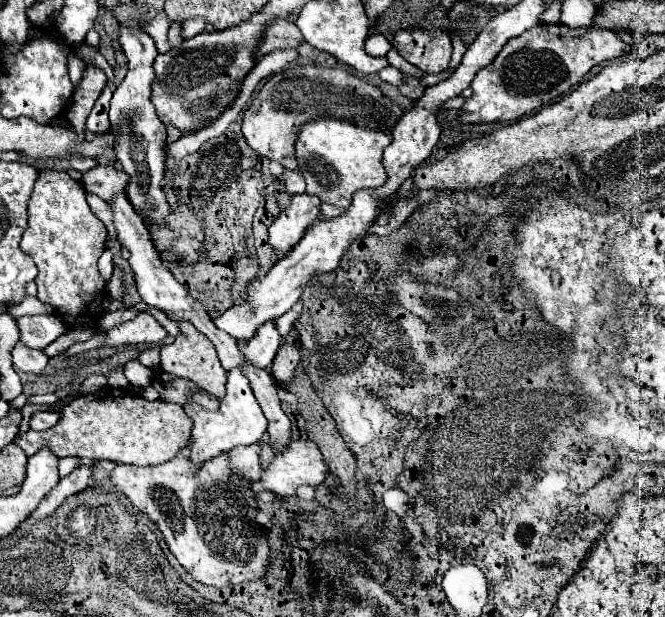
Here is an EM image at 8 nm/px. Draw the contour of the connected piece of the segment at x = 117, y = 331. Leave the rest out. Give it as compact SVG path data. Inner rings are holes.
M138 314L134 320L120 324L106 332L108 340L106 346L122 348L126 344L158 344L162 342L168 332L166 328L152 316L152 314Z

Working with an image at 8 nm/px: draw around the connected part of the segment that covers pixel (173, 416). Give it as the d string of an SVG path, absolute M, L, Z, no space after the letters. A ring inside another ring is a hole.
M106 386L96 394L72 400L60 412L60 424L54 428L44 432L28 430L18 434L14 442L26 452L26 456L32 456L40 448L48 446L60 458L80 456L88 462L114 460L118 464L154 466L172 460L188 444L190 432L192 420L180 404L168 404L164 400L150 402L144 396Z

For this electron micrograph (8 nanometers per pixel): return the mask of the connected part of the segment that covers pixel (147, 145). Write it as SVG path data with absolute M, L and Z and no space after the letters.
M120 26L120 46L128 58L128 74L122 84L114 90L110 100L110 122L118 130L116 158L122 164L122 170L130 174L130 184L126 188L132 206L138 212L144 212L156 224L164 224L164 218L170 212L166 196L162 192L164 178L164 144L166 144L166 128L156 118L154 106L150 102L154 70L152 62L158 56L154 40L134 26Z

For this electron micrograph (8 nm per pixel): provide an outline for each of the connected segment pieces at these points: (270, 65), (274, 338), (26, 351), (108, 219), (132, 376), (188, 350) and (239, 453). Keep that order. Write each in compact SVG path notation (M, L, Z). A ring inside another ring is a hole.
M276 50L272 54L266 54L258 60L256 68L248 74L248 78L244 80L244 88L242 88L242 94L240 94L240 102L248 102L248 98L252 96L256 84L270 76L270 74L276 74L280 72L284 66L288 66L290 62L294 62L294 58L298 56L296 50Z
M268 320L268 324L262 324L256 330L256 336L252 340L240 340L238 348L246 358L254 358L254 364L260 368L270 368L278 348L280 348L282 336L276 330L274 320Z
M16 342L16 346L12 348L12 362L18 370L40 372L44 370L44 364L48 364L48 358L44 356L42 350L34 350L34 348L28 348L26 344Z
M87 193L86 198L92 212L104 222L108 231L107 238L116 238L117 231L113 224L113 213L110 205L92 193Z
M130 360L124 372L126 372L126 378L128 378L130 384L142 386L142 388L146 388L152 382L152 376L154 376L154 372L150 368L142 366L138 360Z
M180 322L180 336L168 344L168 346L162 346L160 350L160 364L166 372L174 374L174 376L180 376L184 380L192 380L194 384L200 384L200 388L208 390L210 394L216 394L216 396L224 396L226 392L226 370L220 366L220 360L218 360L218 354L214 350L214 344L194 328L194 324L188 324L188 322Z
M250 444L250 446L236 446L230 452L230 464L232 470L242 474L246 480L258 480L260 478L260 444Z

